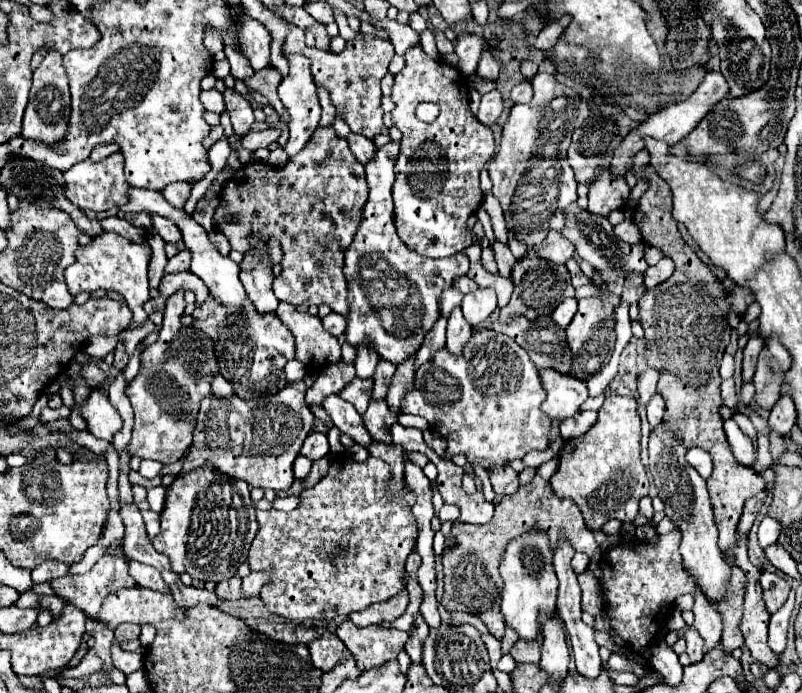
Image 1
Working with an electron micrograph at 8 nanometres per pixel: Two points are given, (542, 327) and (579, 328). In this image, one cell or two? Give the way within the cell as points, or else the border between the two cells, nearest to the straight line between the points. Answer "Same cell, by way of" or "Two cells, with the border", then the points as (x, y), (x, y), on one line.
Two cells, with the border (566, 330), (566, 339), (569, 343), (569, 346), (571, 347), (571, 352), (573, 353), (573, 365), (570, 375)

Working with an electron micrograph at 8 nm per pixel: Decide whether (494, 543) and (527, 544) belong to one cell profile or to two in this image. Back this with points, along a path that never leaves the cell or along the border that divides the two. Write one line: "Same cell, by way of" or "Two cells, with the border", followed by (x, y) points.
Two cells, with the border (500, 563), (505, 553), (505, 548), (507, 544), (511, 543), (511, 540), (522, 536), (523, 532), (528, 532), (530, 529), (542, 531)

